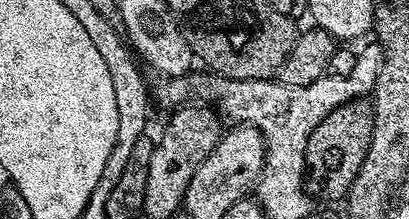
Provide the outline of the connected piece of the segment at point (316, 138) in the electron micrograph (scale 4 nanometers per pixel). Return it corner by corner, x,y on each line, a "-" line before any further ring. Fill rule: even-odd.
368,98
353,99
339,105
311,133
305,154
305,190
321,199
341,199
348,196
351,185
367,157
373,136
373,105

